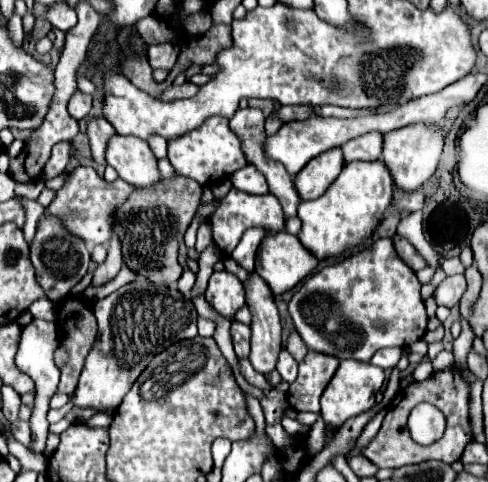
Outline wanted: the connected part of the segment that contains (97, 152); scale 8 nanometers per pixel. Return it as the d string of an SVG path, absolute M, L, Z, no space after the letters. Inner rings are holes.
M92 118L88 120L88 140L90 140L90 148L92 148L92 158L98 164L106 164L104 160L104 150L106 150L106 142L112 134L116 134L116 130L112 128L112 124L108 124L106 118Z

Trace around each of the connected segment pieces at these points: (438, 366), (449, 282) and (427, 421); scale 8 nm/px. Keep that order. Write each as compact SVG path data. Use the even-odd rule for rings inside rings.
M442 350L442 352L432 360L432 366L434 366L434 370L444 370L444 368L454 366L454 356L452 356L452 352Z
M454 274L454 276L448 276L444 282L438 284L434 296L436 296L436 302L438 306L456 306L462 298L462 294L466 292L466 278L464 274Z
M418 404L408 416L408 430L412 440L416 440L422 446L428 446L440 440L444 432L444 416L432 404Z

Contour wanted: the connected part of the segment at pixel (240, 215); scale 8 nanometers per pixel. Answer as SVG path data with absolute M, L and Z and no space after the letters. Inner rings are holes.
M232 188L222 200L220 204L214 208L212 216L208 218L208 222L212 224L212 236L214 236L214 244L220 248L220 252L224 256L230 256L232 250L236 248L236 244L240 242L242 234L246 228L252 226L260 226L266 228L270 232L278 232L284 228L284 212L280 202L276 200L276 196L272 194L264 194L264 196L254 196L254 194L246 194L242 190Z

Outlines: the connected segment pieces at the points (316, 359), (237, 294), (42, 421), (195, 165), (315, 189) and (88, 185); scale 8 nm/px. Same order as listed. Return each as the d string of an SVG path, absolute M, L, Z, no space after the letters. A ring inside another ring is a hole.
M308 350L304 360L300 362L298 378L290 384L290 390L286 392L286 400L290 408L294 410L308 410L308 412L318 412L320 410L320 396L328 382L332 380L336 368L338 368L338 358L328 356L322 352Z
M226 270L214 272L210 276L208 290L206 290L204 296L214 306L214 310L218 314L222 314L224 318L228 318L228 320L232 320L236 310L242 308L244 302L246 302L244 300L246 292L244 292L242 282L234 274L230 274Z
M32 320L26 328L24 328L24 334L22 334L22 340L20 340L20 348L16 352L16 358L14 358L14 364L16 368L20 368L22 372L26 372L34 384L36 384L36 398L34 398L34 410L32 410L32 416L30 416L30 430L32 430L32 452L40 454L46 446L46 436L48 436L48 420L46 420L46 414L50 410L50 398L54 396L56 388L58 388L58 380L60 380L60 370L56 368L54 364L54 350L60 346L60 338L62 338L62 332L60 332L60 326L56 322L46 322L46 320Z
M210 116L202 122L200 128L170 140L168 158L178 174L194 178L202 186L212 186L222 178L230 178L232 172L246 166L246 158L240 150L240 138L228 128L228 118L224 116Z
M332 148L332 152L324 152L316 156L316 160L310 160L304 166L304 172L298 172L294 176L294 186L300 194L300 200L320 198L338 178L342 166L344 158L340 156L340 148Z
M78 166L74 168L64 186L60 190L56 190L56 198L52 200L52 204L48 206L48 210L56 216L60 216L66 224L66 228L70 228L70 232L76 232L76 236L80 236L84 242L88 244L104 244L112 238L114 234L114 214L116 210L128 200L128 196L136 190L136 186L124 182L124 180L114 180L112 184L108 184L106 180L102 180L96 170L92 166Z

